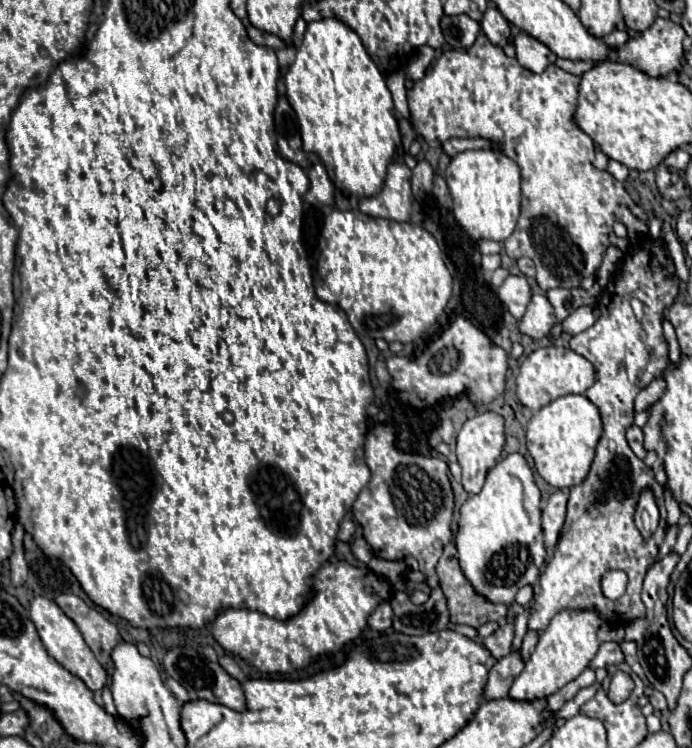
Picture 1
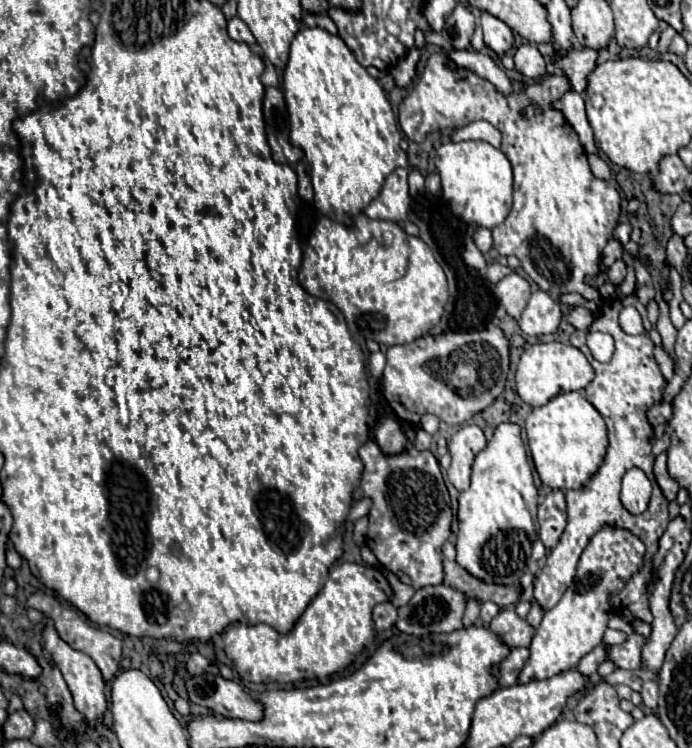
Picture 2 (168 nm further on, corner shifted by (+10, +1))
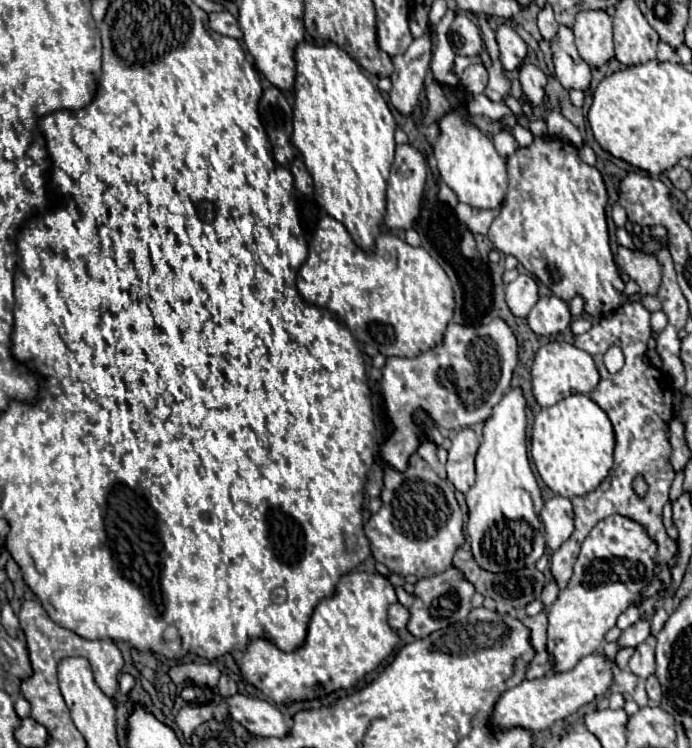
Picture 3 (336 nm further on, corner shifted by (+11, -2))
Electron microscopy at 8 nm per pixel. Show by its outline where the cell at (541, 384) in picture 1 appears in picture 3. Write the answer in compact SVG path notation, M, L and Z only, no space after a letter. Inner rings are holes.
M549 342L541 346L533 358L529 374L531 374L531 390L539 406L553 406L573 392L589 394L599 382L599 372L595 368L593 358L585 350L579 350L577 346L567 342Z

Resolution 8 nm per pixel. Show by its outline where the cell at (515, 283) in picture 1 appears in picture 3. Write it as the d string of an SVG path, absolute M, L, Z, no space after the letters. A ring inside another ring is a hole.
M521 274L517 280L513 280L511 284L507 284L507 306L513 312L513 316L517 318L525 318L529 314L529 310L535 306L537 302L537 282L533 280L533 276Z

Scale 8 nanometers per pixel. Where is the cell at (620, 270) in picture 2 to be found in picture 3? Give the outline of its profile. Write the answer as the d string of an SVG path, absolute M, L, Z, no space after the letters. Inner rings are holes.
M619 246L617 252L617 266L623 274L627 274L631 280L639 284L641 294L657 294L661 272L655 256L643 254L643 252L631 252L623 246Z

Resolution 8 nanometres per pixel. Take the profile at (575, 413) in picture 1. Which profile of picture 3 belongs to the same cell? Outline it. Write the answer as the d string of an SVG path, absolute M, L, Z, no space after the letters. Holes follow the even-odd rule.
M571 394L563 400L559 400L555 406L540 406L541 411L535 416L533 430L531 430L531 458L537 466L537 472L541 480L559 496L573 498L583 496L595 490L605 476L609 474L613 466L613 426L607 418L607 414L585 394Z

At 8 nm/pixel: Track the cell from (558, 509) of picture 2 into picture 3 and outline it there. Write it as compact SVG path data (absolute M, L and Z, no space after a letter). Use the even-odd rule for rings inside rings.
M553 496L545 502L541 510L541 520L545 526L547 546L557 550L573 532L573 508L571 500L565 496Z

